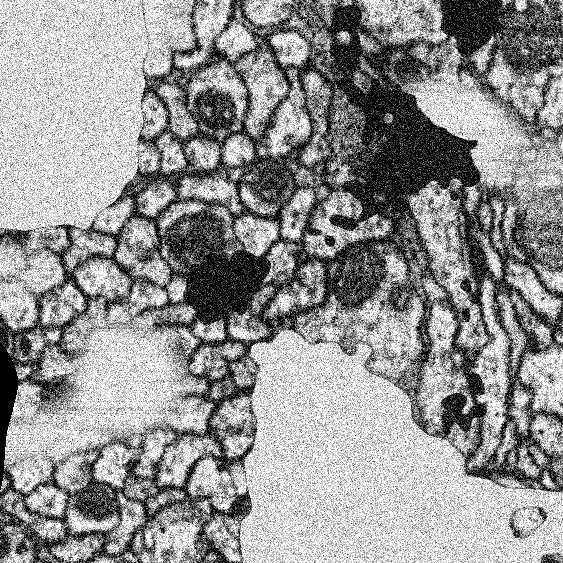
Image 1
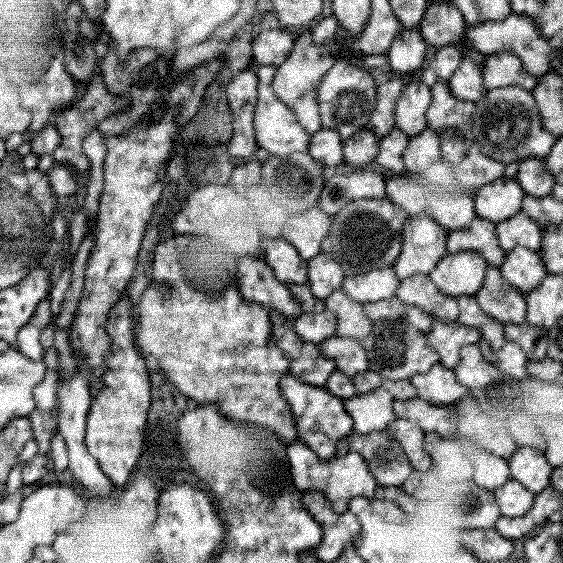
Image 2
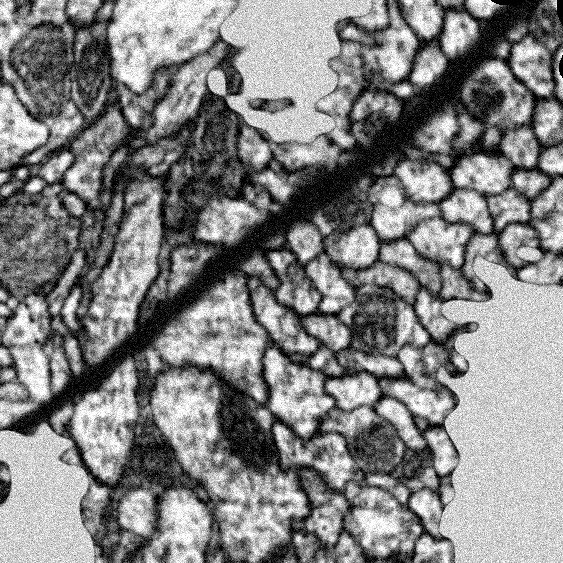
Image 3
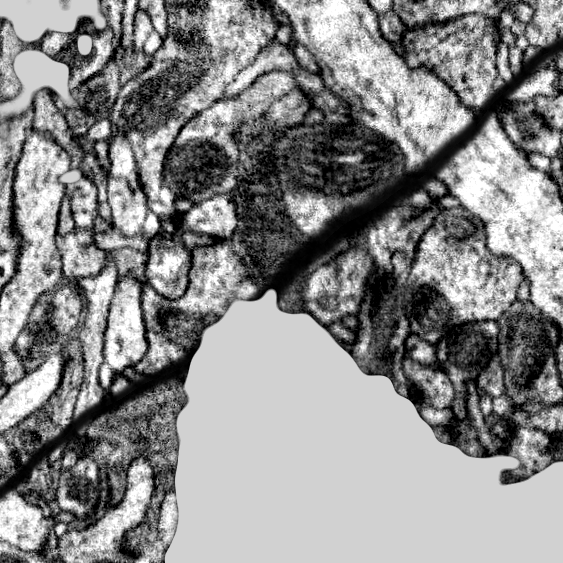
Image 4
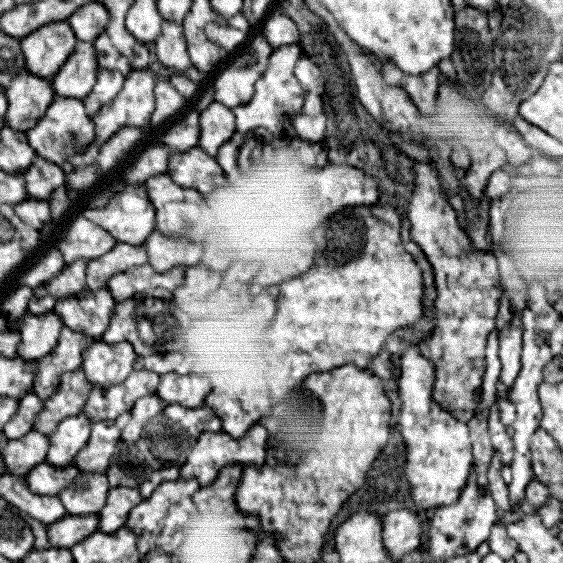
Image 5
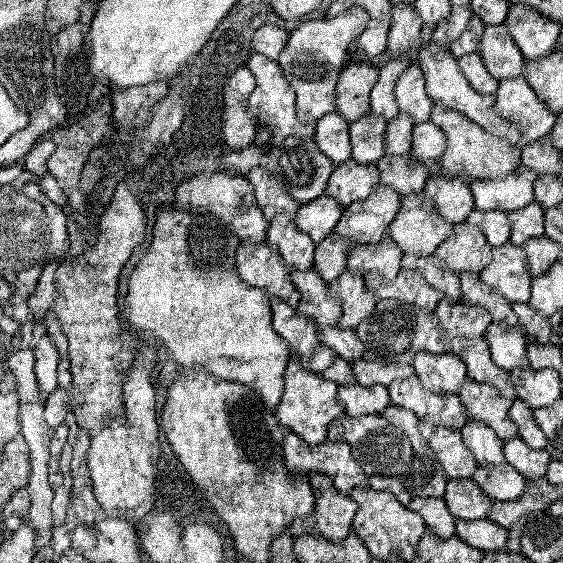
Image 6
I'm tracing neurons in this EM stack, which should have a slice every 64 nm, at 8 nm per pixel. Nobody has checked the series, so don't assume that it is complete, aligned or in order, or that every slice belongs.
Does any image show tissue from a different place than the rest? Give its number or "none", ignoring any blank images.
4

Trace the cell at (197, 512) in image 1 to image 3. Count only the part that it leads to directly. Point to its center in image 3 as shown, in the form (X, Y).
(383, 528)

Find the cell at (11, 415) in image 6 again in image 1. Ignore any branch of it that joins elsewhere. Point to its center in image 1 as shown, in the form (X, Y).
(548, 375)

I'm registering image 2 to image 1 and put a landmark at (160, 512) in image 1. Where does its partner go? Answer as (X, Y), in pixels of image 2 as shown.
(402, 512)

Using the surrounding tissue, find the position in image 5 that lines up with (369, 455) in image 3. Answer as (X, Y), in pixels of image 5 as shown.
(171, 453)

